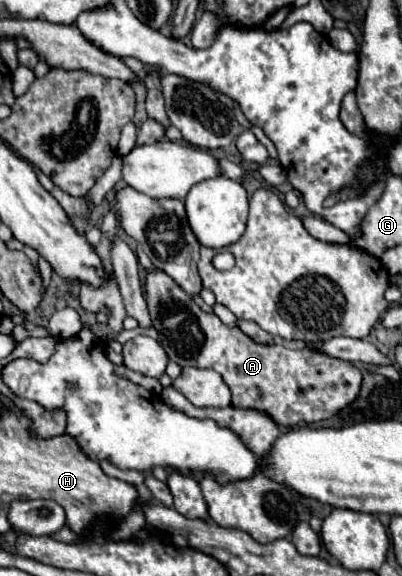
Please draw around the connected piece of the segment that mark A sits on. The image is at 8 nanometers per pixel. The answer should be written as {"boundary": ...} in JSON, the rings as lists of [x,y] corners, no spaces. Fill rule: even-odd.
{"boundary":[[[151,270],[145,276],[145,300],[151,314],[153,328],[159,334],[159,340],[167,352],[167,356],[181,364],[181,366],[195,366],[195,368],[211,368],[219,372],[225,384],[231,388],[233,404],[237,408],[263,408],[263,412],[271,412],[281,426],[295,426],[299,422],[319,422],[335,416],[345,406],[355,402],[361,390],[361,370],[353,364],[325,356],[321,352],[311,352],[309,348],[303,350],[287,350],[285,346],[275,344],[259,344],[243,334],[239,328],[227,328],[215,314],[203,312],[193,298],[175,284],[171,276],[163,270]]]}

